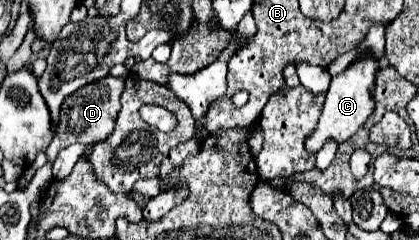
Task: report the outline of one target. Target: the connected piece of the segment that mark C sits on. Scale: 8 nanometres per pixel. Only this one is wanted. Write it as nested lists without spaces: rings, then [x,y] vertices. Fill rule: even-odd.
[[[367,53],[367,55],[361,55],[357,61],[353,61],[343,73],[339,73],[337,77],[331,79],[331,87],[325,95],[327,99],[325,99],[325,107],[323,107],[319,125],[313,131],[313,135],[309,137],[309,141],[305,141],[305,147],[311,153],[317,153],[327,139],[335,139],[339,143],[349,139],[367,121],[367,117],[375,109],[373,89],[375,89],[377,71],[379,71],[379,61]]]

